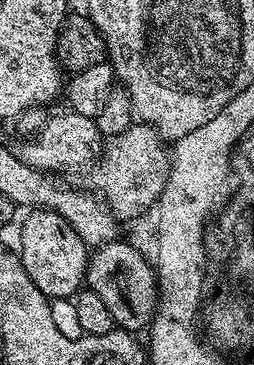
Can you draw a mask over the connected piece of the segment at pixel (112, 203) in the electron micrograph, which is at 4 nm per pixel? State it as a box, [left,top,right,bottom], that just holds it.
[98,121,172,220]

